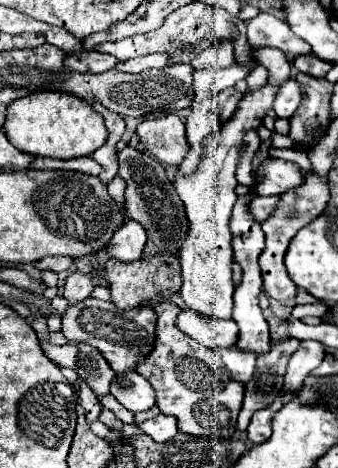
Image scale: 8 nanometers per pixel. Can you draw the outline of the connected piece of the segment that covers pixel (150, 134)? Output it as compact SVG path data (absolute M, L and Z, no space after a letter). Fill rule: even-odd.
M166 115L158 119L144 119L136 133L146 145L150 155L164 165L180 165L190 151L184 123L178 115Z

